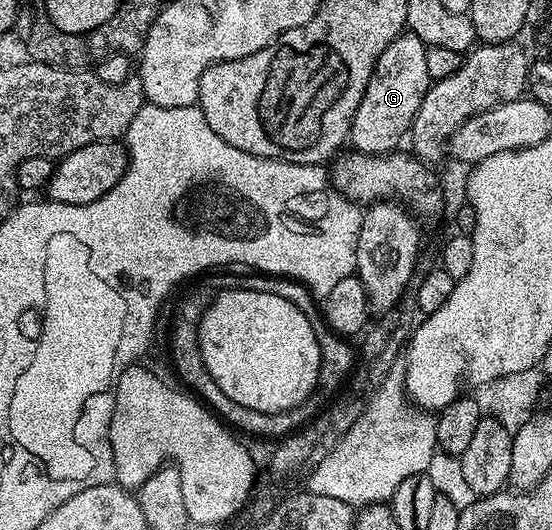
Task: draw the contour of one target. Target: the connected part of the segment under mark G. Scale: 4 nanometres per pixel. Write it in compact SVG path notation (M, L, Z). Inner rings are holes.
M403 32L398 35L380 56L374 65L372 76L366 85L364 96L354 113L350 125L349 145L359 154L388 154L399 149L398 141L405 139L410 132L420 100L432 85L428 76L428 67L424 52L426 43L415 34Z

